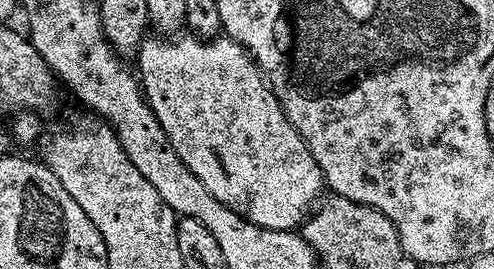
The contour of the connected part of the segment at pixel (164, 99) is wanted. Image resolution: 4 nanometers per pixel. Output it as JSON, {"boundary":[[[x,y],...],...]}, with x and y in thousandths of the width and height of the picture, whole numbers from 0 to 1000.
{"boundary":[[[340,130],[308,134],[316,138],[304,141],[306,134],[302,134],[298,145],[285,149],[283,160],[279,186],[279,230],[283,227],[279,297],[294,361],[300,364],[300,394],[312,413],[320,457],[328,457],[328,472],[336,487],[352,561],[360,561],[368,606],[377,606],[377,621],[385,636],[393,636],[393,651],[401,651],[401,665],[409,665],[417,710],[425,710],[425,725],[433,725],[433,740],[441,740],[441,755],[457,755],[457,770],[466,770],[506,829],[540,851],[597,855],[601,844],[613,840],[634,788],[636,766],[650,743],[652,721],[658,714],[656,654],[636,591],[636,576],[628,576],[628,546],[619,546],[611,502],[603,502],[603,487],[587,457],[587,442],[579,442],[579,413],[571,413],[571,398],[563,383],[559,357],[551,349],[551,331],[543,320],[534,275],[518,245],[518,223],[480,152],[470,149],[460,130],[427,145],[407,145],[395,130],[379,130],[381,138],[364,138],[372,130],[350,138]]]}

